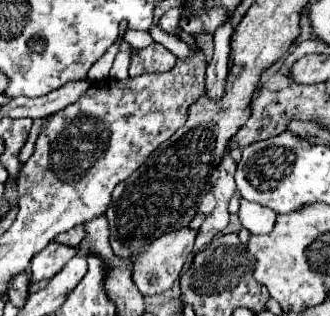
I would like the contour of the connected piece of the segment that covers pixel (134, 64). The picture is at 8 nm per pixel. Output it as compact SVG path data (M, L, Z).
M146 47L140 49L138 55L130 61L130 77L138 77L142 73L158 73L176 65L176 57L164 47Z

